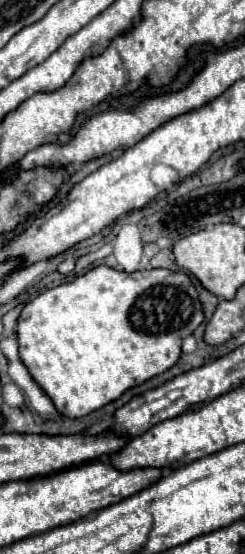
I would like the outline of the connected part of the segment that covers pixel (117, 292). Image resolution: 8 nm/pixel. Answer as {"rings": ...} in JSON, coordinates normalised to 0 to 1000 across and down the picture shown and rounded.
{"rings":[[[392,480],[302,509],[245,513],[122,542],[73,574],[82,650],[139,690],[204,715],[253,751],[335,755],[490,718],[522,700],[563,697],[686,664],[735,646],[735,621],[833,578],[808,531],[751,491],[669,484],[604,491],[490,491],[449,480]]]}

